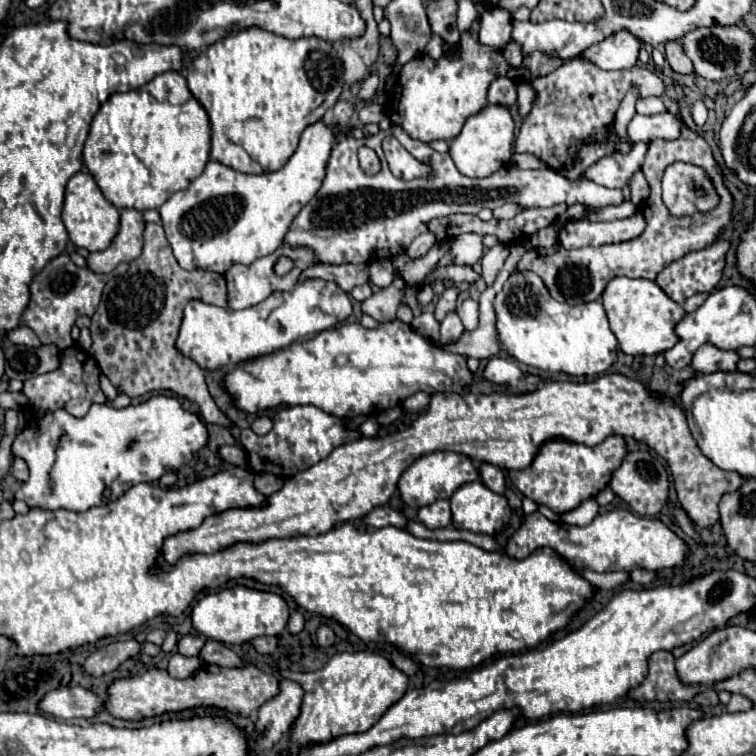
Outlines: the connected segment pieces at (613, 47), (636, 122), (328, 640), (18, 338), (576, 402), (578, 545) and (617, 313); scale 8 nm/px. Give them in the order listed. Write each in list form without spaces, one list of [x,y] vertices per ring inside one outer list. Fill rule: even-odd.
[[[623,30],[607,36],[599,44],[593,44],[581,56],[603,70],[625,70],[633,68],[639,62],[639,48],[641,40]]]
[[[663,112],[657,116],[635,114],[633,120],[629,122],[627,136],[633,144],[635,142],[651,142],[655,138],[675,140],[681,136],[681,128],[683,128],[683,122],[677,116],[673,116],[671,112]]]
[[[321,625],[321,628],[317,630],[317,646],[319,648],[329,648],[333,642],[335,642],[333,630],[327,625]]]
[[[19,326],[19,328],[11,330],[11,332],[7,334],[7,338],[9,338],[13,344],[23,344],[23,346],[29,346],[29,348],[41,346],[41,342],[39,342],[39,338],[35,336],[35,332],[31,332],[31,328],[27,328],[27,326]]]
[[[603,374],[591,382],[545,382],[541,388],[529,394],[511,396],[505,392],[493,392],[493,394],[433,394],[429,408],[403,432],[389,434],[385,438],[359,438],[355,442],[343,444],[335,448],[325,460],[317,462],[315,466],[291,476],[285,480],[283,488],[267,496],[265,504],[259,508],[229,508],[225,512],[207,516],[203,524],[195,530],[177,532],[175,536],[167,536],[163,542],[159,556],[155,564],[151,566],[151,572],[169,572],[177,560],[191,554],[213,554],[219,550],[225,550],[239,542],[251,542],[259,544],[271,538],[291,538],[291,536],[317,536],[331,530],[331,526],[341,522],[351,522],[363,518],[369,510],[375,506],[385,504],[391,494],[397,490],[399,476],[421,456],[437,452],[437,450],[449,450],[449,452],[461,452],[469,456],[473,462],[489,462],[503,470],[521,470],[527,468],[539,446],[545,440],[551,438],[565,438],[571,442],[579,442],[585,446],[597,446],[605,440],[605,436],[619,434],[619,436],[631,436],[639,442],[649,444],[659,456],[663,456],[669,464],[669,472],[673,476],[673,486],[677,492],[677,498],[687,512],[687,516],[701,528],[709,528],[719,520],[717,504],[723,494],[735,492],[743,478],[737,472],[723,472],[717,468],[709,458],[701,454],[695,440],[691,438],[691,432],[687,428],[687,420],[683,414],[683,408],[667,398],[651,394],[641,382],[631,380],[621,374]]]
[[[611,510],[599,514],[589,526],[569,526],[565,522],[551,522],[543,514],[533,512],[523,516],[521,526],[509,536],[505,544],[505,554],[511,558],[527,558],[535,548],[549,546],[567,558],[575,568],[595,570],[595,572],[613,572],[613,570],[663,570],[683,566],[691,556],[691,548],[681,540],[673,530],[669,530],[657,518],[643,518],[629,510]]]
[[[617,276],[603,290],[601,302],[607,312],[611,332],[617,336],[619,348],[625,354],[639,356],[665,352],[679,340],[673,328],[685,316],[685,310],[681,304],[673,302],[653,280],[633,280],[627,276]]]

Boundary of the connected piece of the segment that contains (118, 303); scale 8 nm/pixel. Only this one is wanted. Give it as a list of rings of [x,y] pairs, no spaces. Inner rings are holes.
[[[149,222],[143,240],[143,254],[129,264],[129,270],[123,276],[111,278],[105,284],[101,304],[91,316],[89,330],[93,346],[89,356],[99,364],[101,372],[111,380],[117,392],[133,398],[155,390],[171,390],[195,400],[205,422],[229,426],[231,422],[221,414],[207,390],[205,372],[191,358],[185,358],[175,350],[185,304],[199,298],[207,304],[227,306],[225,278],[211,270],[183,270],[173,256],[161,224]]]

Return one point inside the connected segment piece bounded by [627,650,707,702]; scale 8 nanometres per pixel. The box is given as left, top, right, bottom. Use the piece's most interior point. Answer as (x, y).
(661, 684)

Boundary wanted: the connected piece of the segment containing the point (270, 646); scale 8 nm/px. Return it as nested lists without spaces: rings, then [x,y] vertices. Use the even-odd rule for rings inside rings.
[[[271,636],[255,638],[251,644],[253,644],[253,648],[255,648],[259,654],[271,654],[271,652],[277,650],[277,638],[271,638]]]

